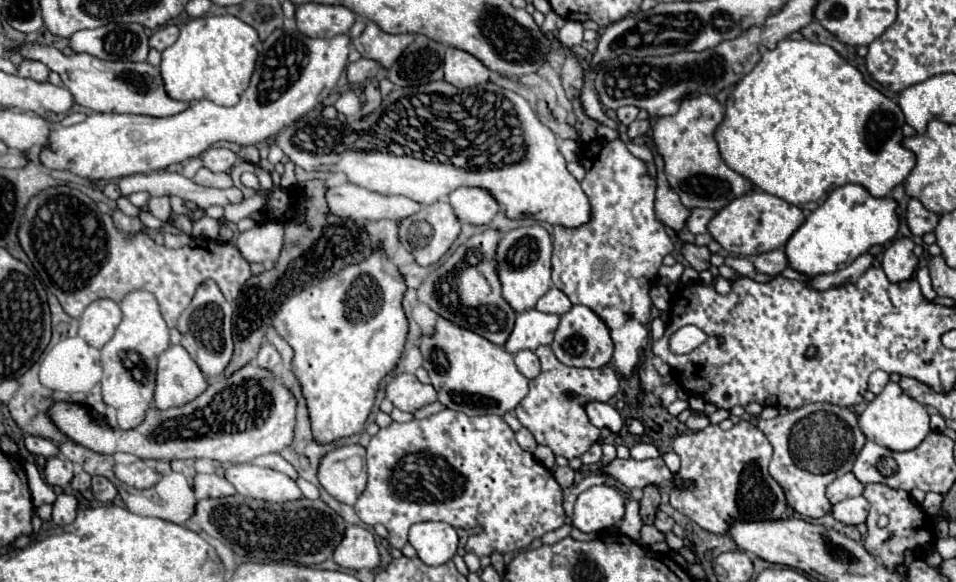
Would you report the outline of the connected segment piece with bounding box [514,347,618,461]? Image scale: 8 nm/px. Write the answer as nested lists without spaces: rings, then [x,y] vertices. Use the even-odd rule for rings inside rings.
[[[538,347],[536,355],[542,363],[542,371],[536,379],[530,381],[530,393],[520,401],[514,413],[540,445],[546,445],[554,451],[554,455],[562,455],[568,461],[572,461],[576,457],[582,457],[600,437],[600,429],[596,429],[588,421],[586,405],[590,401],[608,403],[618,391],[618,377],[610,367],[568,367],[556,361],[550,347]]]

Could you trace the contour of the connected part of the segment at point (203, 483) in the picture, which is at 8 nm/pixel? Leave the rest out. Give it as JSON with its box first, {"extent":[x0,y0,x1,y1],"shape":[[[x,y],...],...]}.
{"extent":[194,475,236,499],"shape":[[[196,475],[194,477],[194,493],[198,499],[208,499],[208,497],[230,497],[236,493],[234,485],[228,483],[220,475]]]}

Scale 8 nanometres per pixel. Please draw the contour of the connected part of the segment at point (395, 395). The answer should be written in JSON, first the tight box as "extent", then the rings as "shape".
{"extent":[386,373,436,413],"shape":[[[400,373],[386,385],[386,397],[394,403],[396,409],[414,413],[416,409],[434,403],[436,391],[432,385],[422,385],[416,375]]]}

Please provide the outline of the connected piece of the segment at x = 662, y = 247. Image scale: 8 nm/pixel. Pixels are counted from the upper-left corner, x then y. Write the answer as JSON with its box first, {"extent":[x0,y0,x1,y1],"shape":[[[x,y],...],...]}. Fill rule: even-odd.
{"extent":[552,139,674,379],"shape":[[[596,139],[584,149],[582,157],[586,169],[586,177],[582,181],[582,189],[586,191],[592,203],[592,221],[578,229],[554,229],[554,253],[552,253],[552,281],[554,285],[568,295],[574,305],[586,305],[594,313],[602,317],[602,321],[610,327],[610,335],[614,341],[614,367],[624,379],[630,379],[636,363],[640,359],[642,349],[648,343],[648,323],[652,315],[652,303],[648,291],[656,285],[658,269],[662,267],[664,255],[672,253],[674,243],[666,233],[666,227],[654,215],[654,193],[656,181],[648,175],[644,161],[634,157],[628,147],[616,141]]]}

